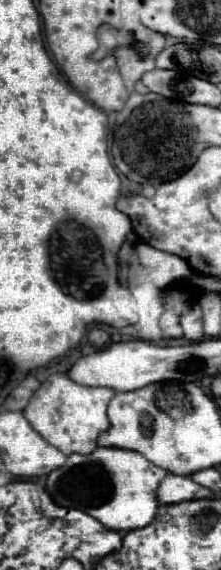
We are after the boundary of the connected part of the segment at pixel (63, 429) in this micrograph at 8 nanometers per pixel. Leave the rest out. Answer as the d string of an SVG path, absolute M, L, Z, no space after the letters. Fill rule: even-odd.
M57 372L51 374L41 388L33 394L31 402L23 410L25 418L51 442L55 448L63 450L63 454L91 454L97 448L97 436L105 430L109 430L109 418L107 418L107 404L115 396L115 390L111 388L91 388L81 386L73 382L67 374Z

